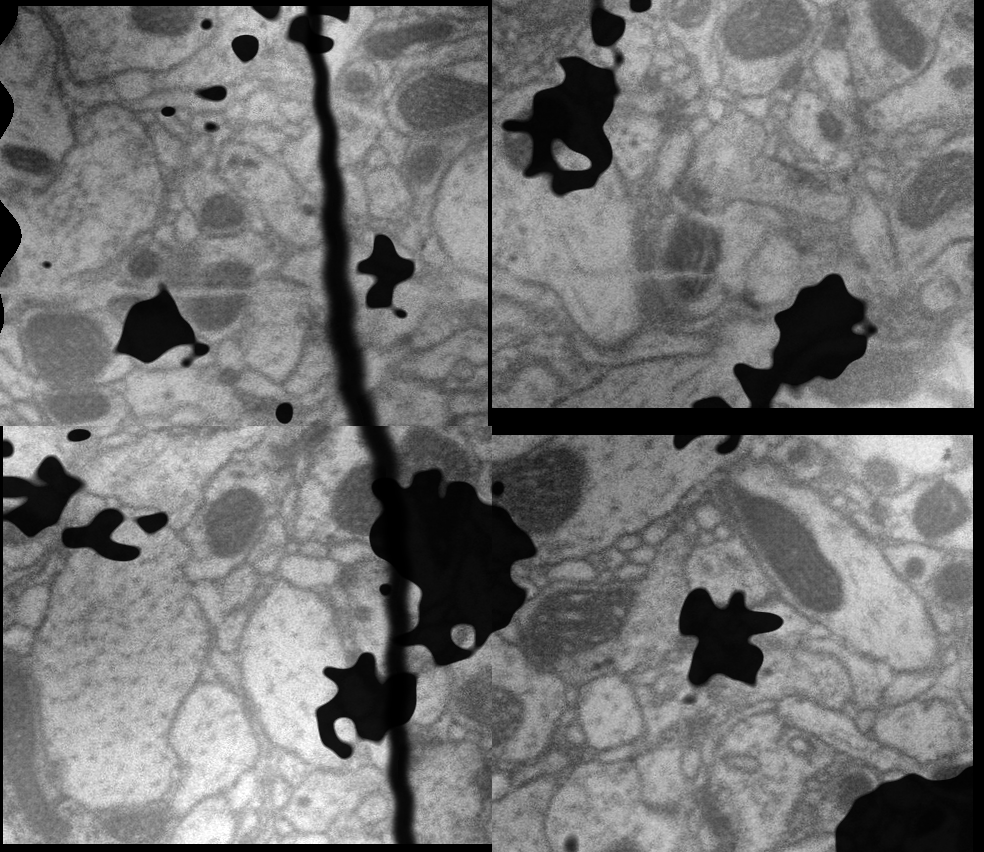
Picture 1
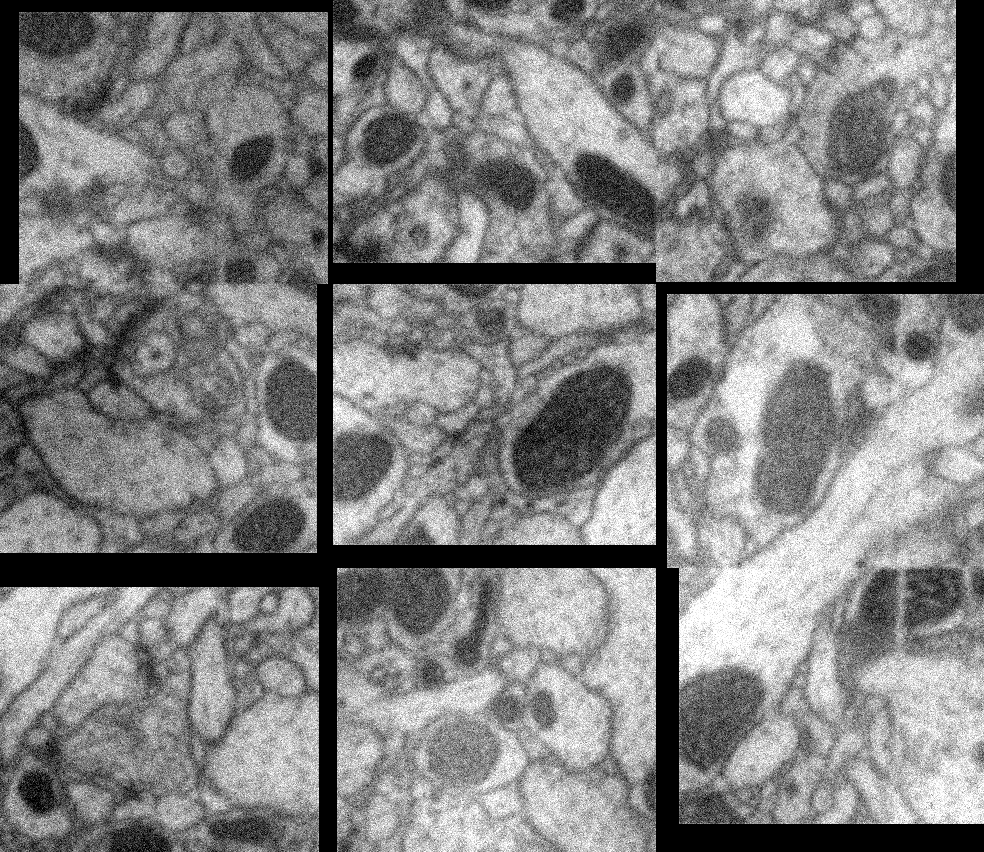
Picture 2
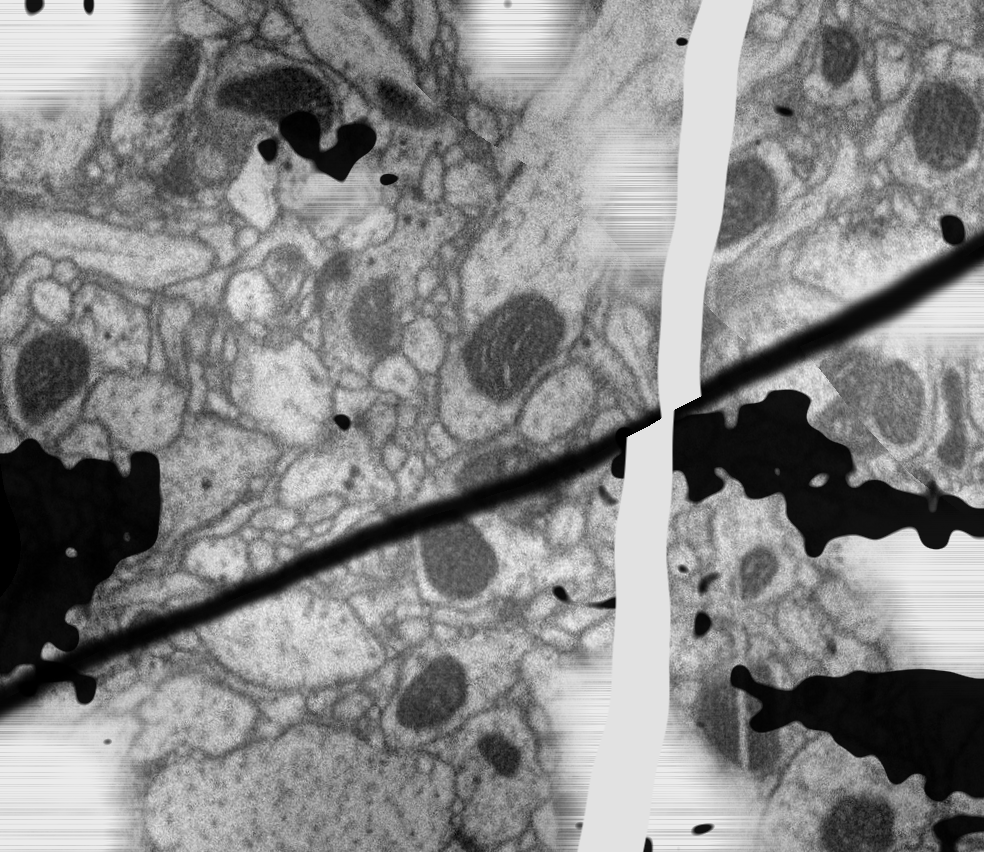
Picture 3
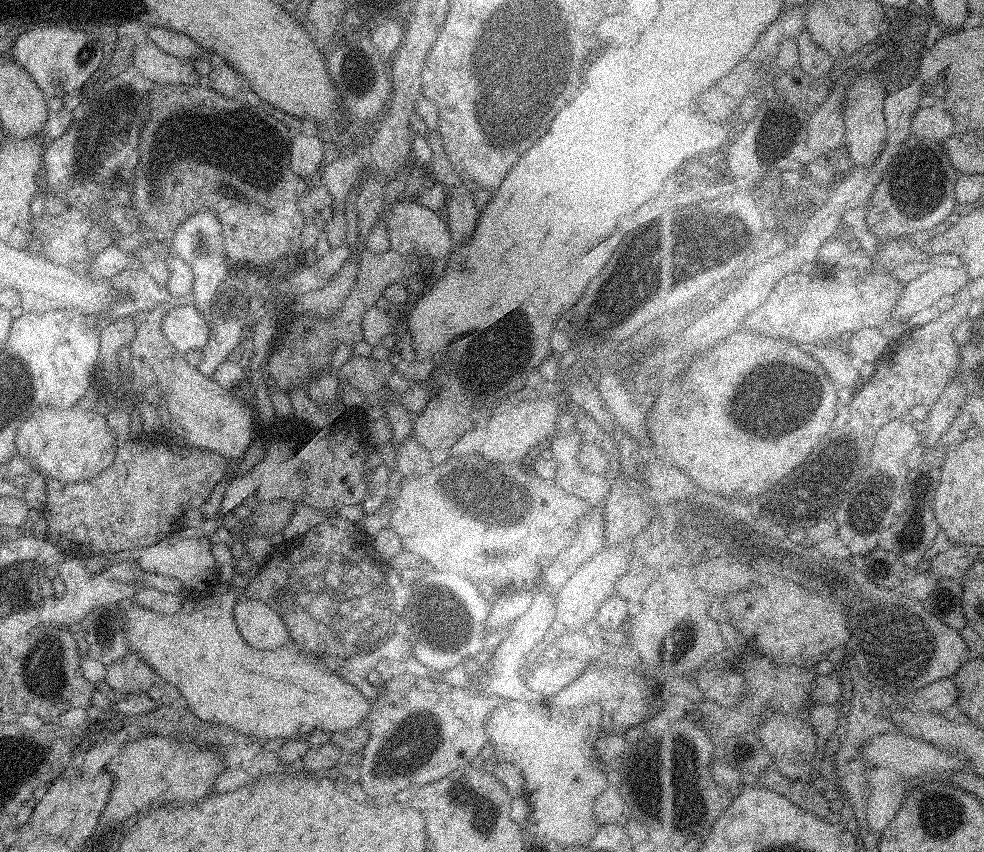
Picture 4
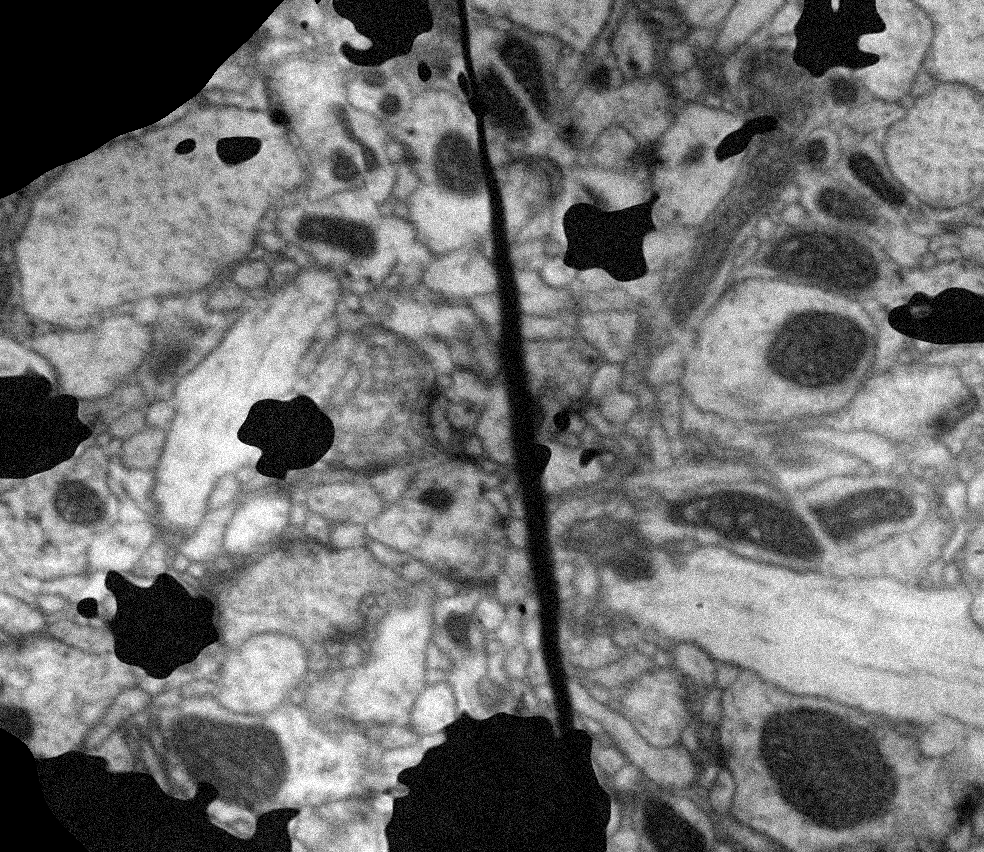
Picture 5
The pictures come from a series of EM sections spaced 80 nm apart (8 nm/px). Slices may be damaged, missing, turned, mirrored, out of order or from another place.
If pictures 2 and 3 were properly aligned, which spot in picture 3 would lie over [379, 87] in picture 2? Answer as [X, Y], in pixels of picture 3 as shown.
[166, 15]

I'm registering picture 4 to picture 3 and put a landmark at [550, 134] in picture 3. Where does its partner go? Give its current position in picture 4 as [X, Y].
[528, 205]

